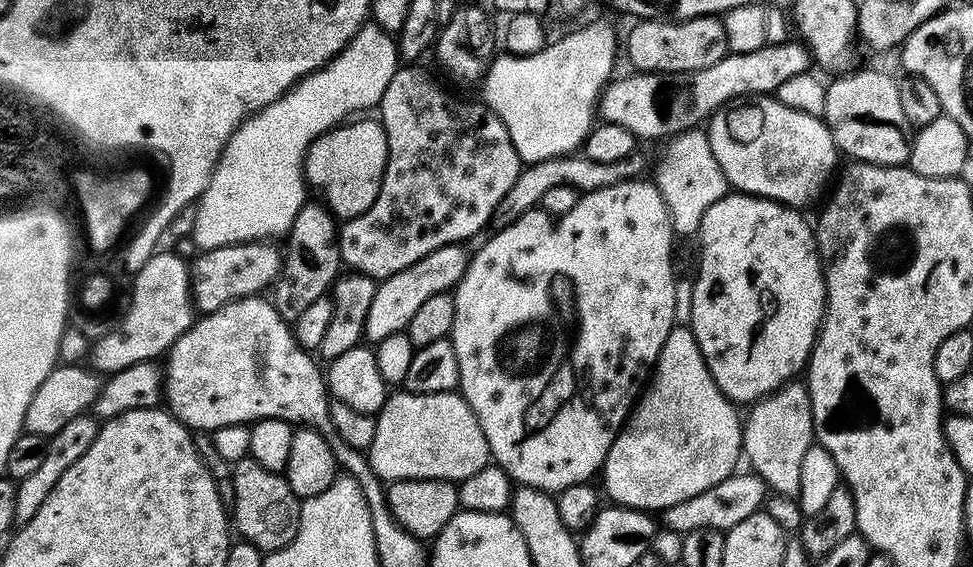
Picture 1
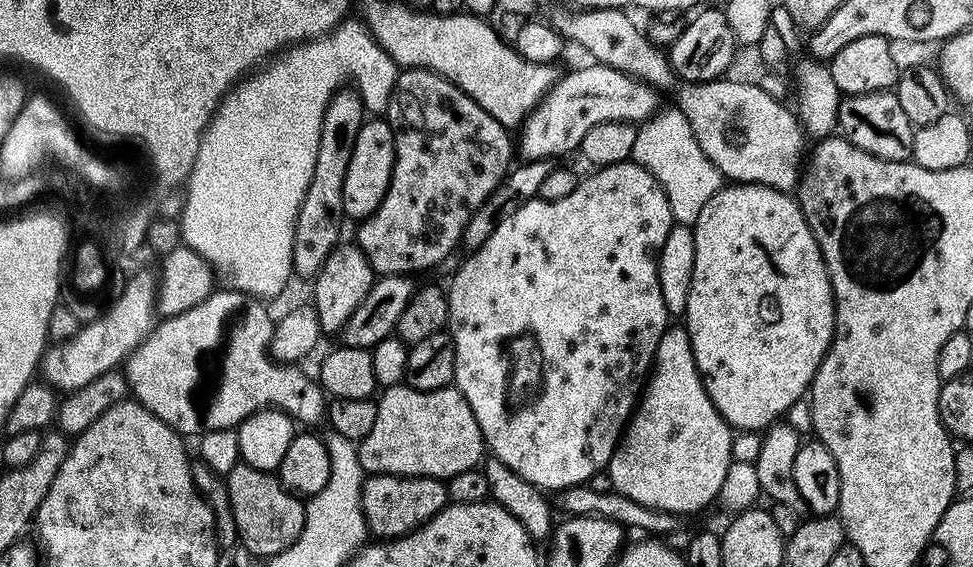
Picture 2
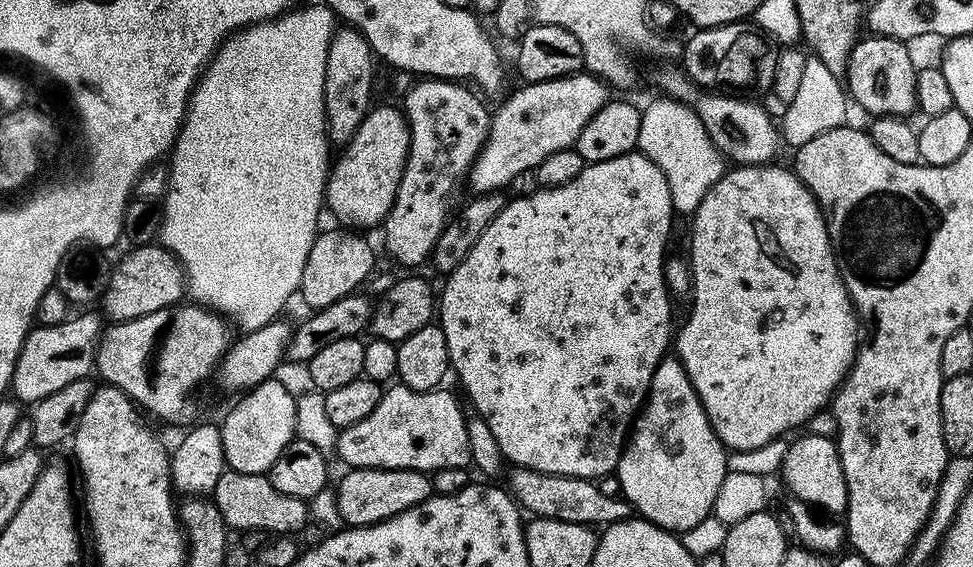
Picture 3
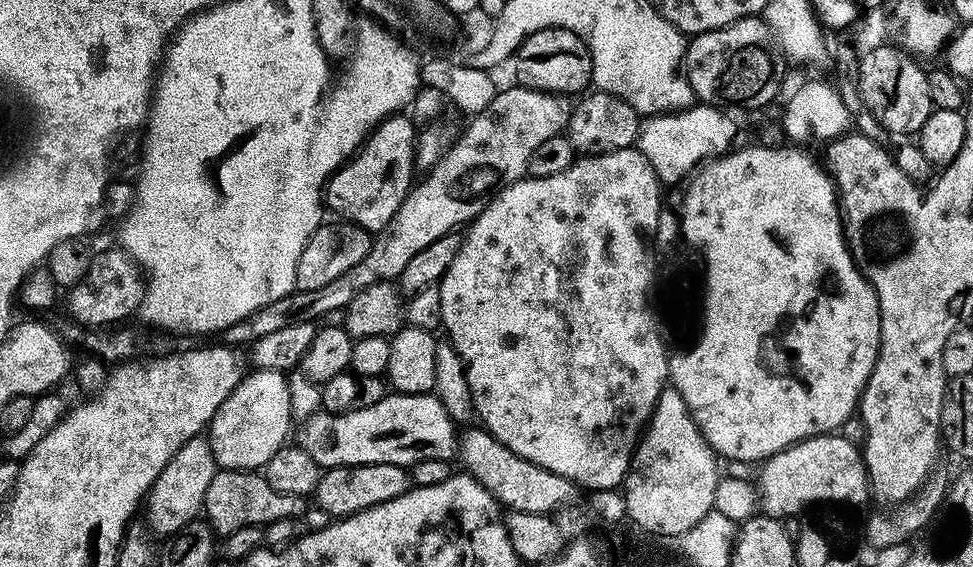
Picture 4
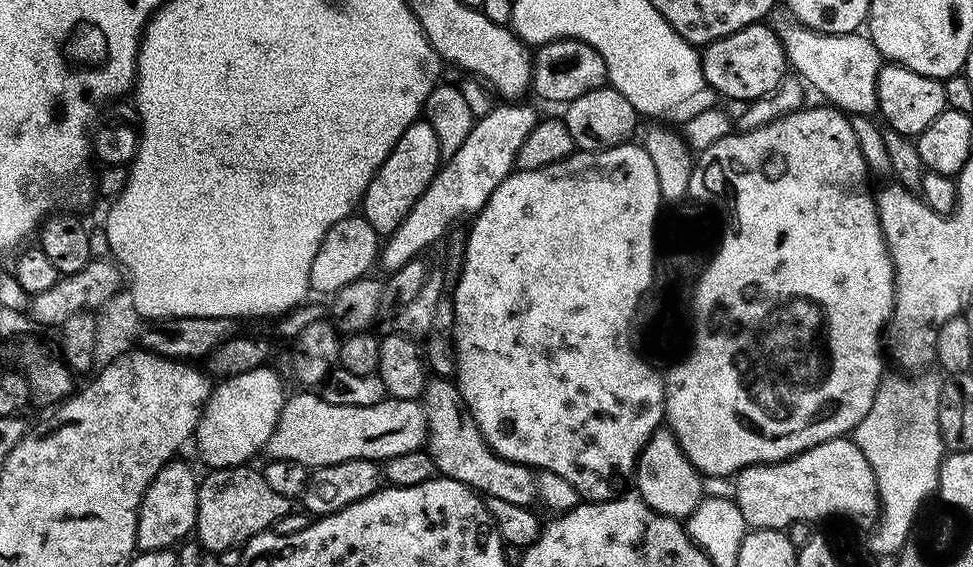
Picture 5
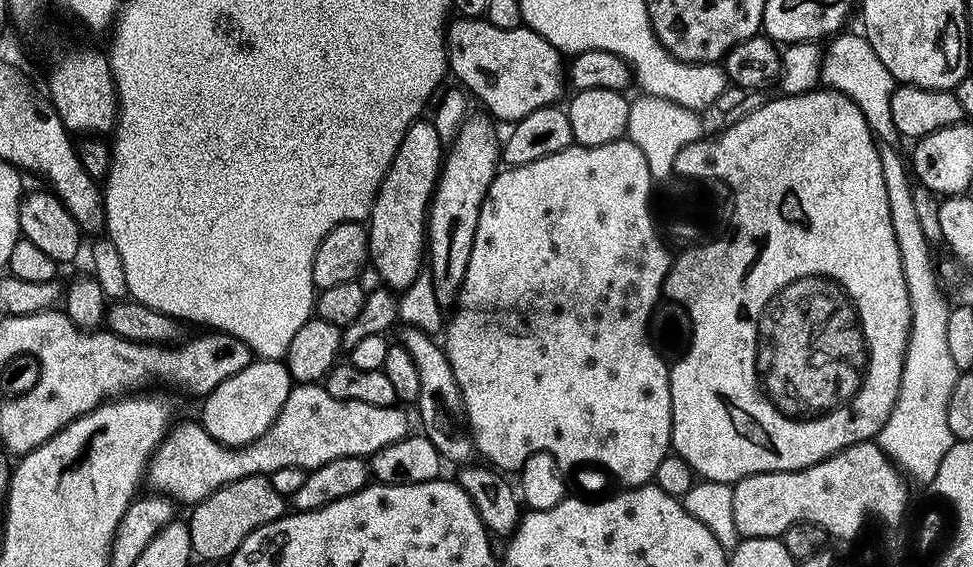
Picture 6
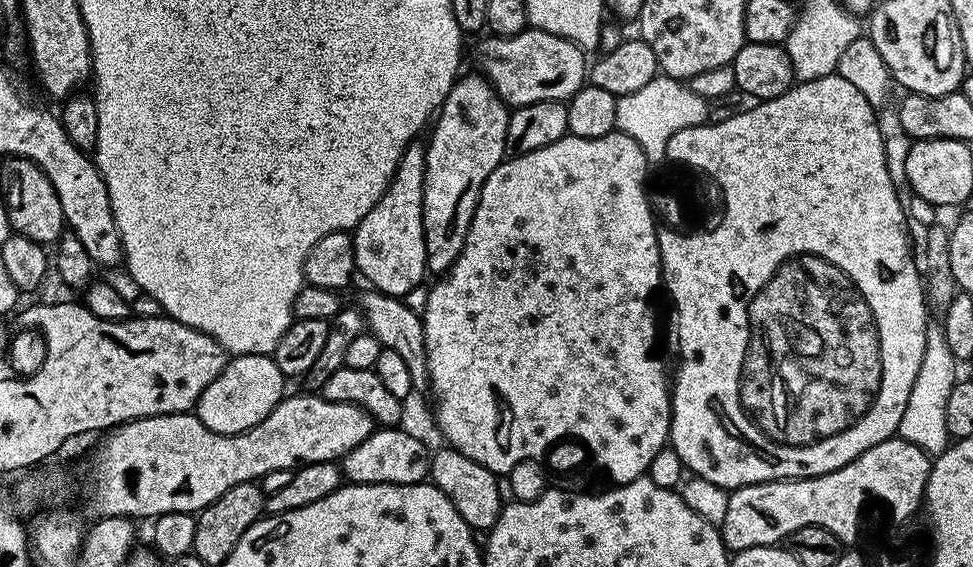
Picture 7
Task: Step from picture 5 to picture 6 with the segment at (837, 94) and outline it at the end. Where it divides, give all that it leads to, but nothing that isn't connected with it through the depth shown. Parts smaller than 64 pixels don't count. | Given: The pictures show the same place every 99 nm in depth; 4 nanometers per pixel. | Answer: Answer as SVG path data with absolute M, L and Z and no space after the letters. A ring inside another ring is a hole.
M847 32L829 39L828 48L826 44L823 49L820 61L823 87L833 92L841 92L843 96L854 101L858 110L862 110L877 141L899 145L902 137L894 126L894 118L890 115L890 98L898 84L892 79L890 71L882 64L867 38L863 34L855 36L854 33Z

